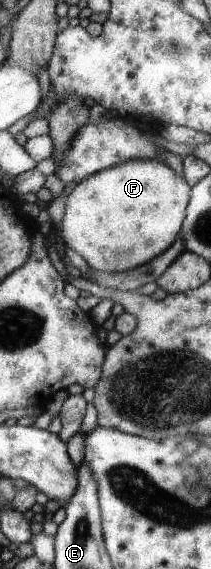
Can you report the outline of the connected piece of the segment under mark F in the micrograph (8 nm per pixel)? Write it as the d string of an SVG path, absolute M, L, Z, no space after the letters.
M129 159L98 170L80 180L68 193L62 220L62 237L66 247L73 249L92 270L106 273L126 271L156 258L176 241L184 221L188 201L186 179L176 175L164 162L154 159Z

